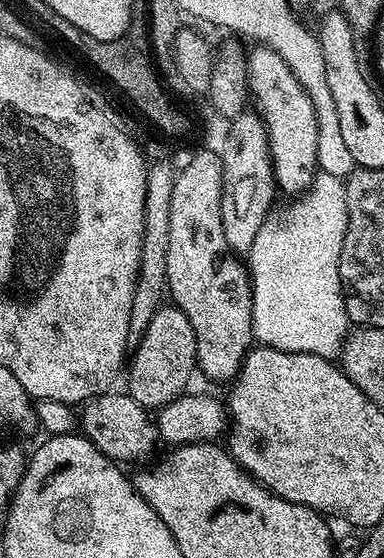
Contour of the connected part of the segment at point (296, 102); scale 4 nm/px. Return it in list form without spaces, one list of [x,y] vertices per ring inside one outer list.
[[[265,46],[249,49],[246,58],[246,82],[250,85],[253,107],[266,127],[270,157],[274,163],[274,182],[279,189],[298,194],[310,187],[318,172],[316,154],[316,110],[312,98],[296,78],[294,71],[276,54],[276,50]]]

